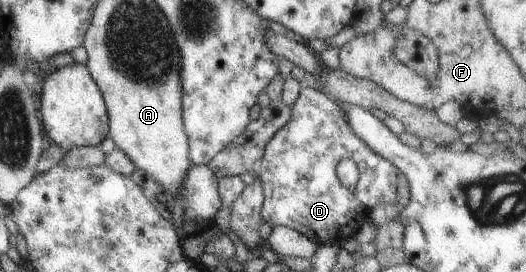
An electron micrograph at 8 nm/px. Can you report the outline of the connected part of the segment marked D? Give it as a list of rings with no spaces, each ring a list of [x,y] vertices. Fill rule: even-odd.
[[[301,87],[297,100],[290,107],[290,119],[271,137],[271,140],[267,143],[263,158],[259,161],[255,169],[256,176],[260,178],[264,188],[264,201],[261,211],[262,220],[273,227],[275,225],[283,225],[284,227],[298,230],[311,240],[314,240],[318,245],[329,245],[346,241],[357,233],[366,220],[369,220],[368,215],[376,204],[383,202],[383,204],[397,205],[397,175],[399,170],[392,162],[383,158],[379,153],[373,152],[373,150],[350,129],[349,123],[343,111],[340,109],[340,106],[332,98],[329,98],[325,93],[321,92],[319,88]],[[343,159],[353,159],[357,163],[360,177],[358,178],[355,188],[347,188],[337,176],[337,165]]]

